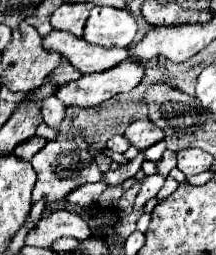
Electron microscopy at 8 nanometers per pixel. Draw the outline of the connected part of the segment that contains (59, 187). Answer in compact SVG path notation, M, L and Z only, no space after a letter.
M49 141L35 157L33 157L33 169L37 173L37 183L33 189L33 201L45 199L45 201L59 201L65 199L73 189L85 185L85 183L97 183L101 179L101 171L97 163L93 161L93 155L85 149L79 149L75 141Z

